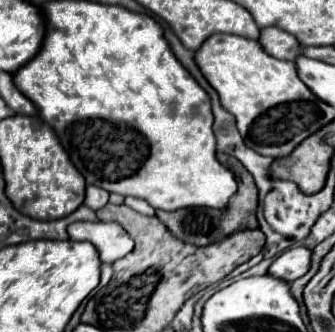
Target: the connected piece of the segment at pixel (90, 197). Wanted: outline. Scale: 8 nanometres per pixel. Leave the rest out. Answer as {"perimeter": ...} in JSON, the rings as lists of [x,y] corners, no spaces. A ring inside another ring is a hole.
{"perimeter":[[[88,185],[86,187],[86,199],[84,199],[84,205],[88,205],[90,209],[98,211],[102,209],[104,205],[108,203],[108,191],[96,187],[96,185]]]}

